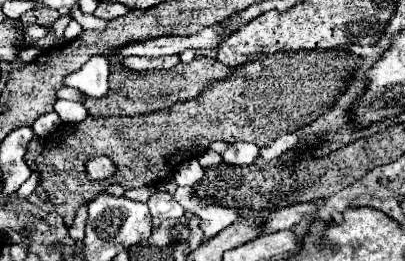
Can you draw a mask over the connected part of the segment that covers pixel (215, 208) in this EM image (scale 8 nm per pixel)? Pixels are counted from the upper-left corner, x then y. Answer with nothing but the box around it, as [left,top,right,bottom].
[174,187,238,239]

